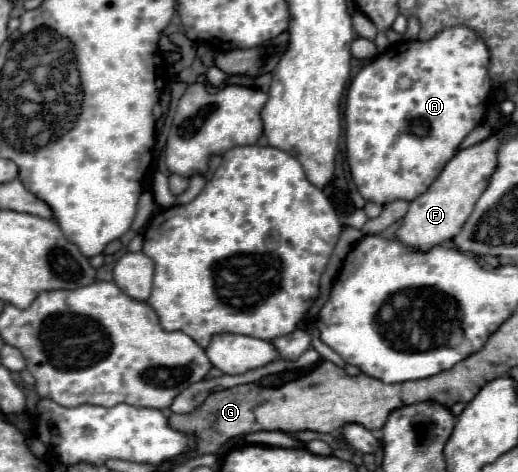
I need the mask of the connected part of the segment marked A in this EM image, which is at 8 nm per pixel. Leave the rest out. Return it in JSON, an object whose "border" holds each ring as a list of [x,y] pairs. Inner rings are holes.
{"border":[[[452,26],[426,42],[400,42],[400,48],[380,54],[356,74],[348,88],[344,108],[346,152],[352,180],[366,202],[380,206],[394,200],[412,202],[430,188],[462,140],[486,114],[490,94],[488,64],[490,50],[486,42],[472,28]]]}

